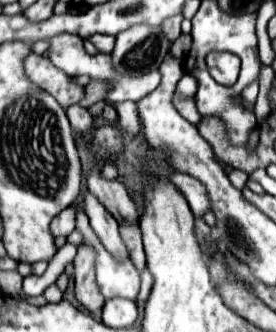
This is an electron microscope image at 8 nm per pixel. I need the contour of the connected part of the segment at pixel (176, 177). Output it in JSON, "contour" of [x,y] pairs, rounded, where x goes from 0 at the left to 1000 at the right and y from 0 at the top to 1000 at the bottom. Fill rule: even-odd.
{"contour":[[[620,518],[605,530],[670,584],[707,651],[743,651],[764,633],[764,602],[750,590],[750,566],[714,536],[699,536],[685,524],[656,524],[656,518]]]}

